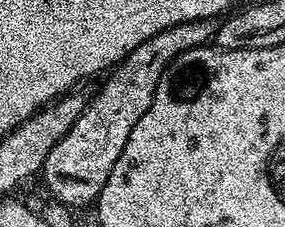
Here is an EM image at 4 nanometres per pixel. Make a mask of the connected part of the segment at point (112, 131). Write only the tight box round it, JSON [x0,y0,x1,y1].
[41,18,219,208]

